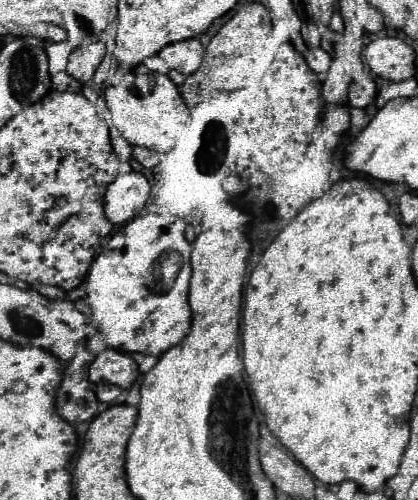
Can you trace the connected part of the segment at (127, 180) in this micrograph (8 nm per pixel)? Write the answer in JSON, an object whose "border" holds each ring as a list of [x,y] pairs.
{"border":[[[139,172],[117,176],[103,192],[103,214],[113,224],[129,222],[151,194],[149,180]]]}

